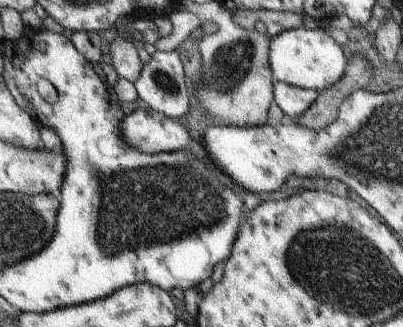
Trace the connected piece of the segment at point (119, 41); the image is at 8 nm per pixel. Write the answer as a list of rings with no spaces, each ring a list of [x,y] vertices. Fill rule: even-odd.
[[[111,36],[111,55],[114,66],[121,77],[132,83],[139,78],[143,63],[137,55],[137,49],[122,36]]]

